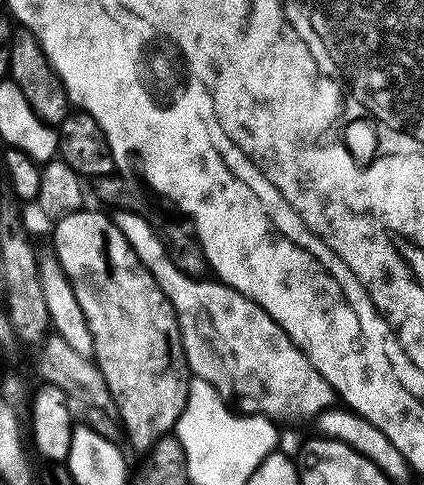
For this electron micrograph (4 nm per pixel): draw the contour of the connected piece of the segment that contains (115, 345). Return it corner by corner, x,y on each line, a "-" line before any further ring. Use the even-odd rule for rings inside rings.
81,209
72,211
68,215
59,216
55,220
56,228
52,231
52,247
56,250
54,258
59,263
60,268
64,270
64,276
70,281
70,285
74,289
74,297
78,297
78,305
82,305
82,313
86,317
86,325
90,325
90,337
92,338
91,358
94,360
96,368
102,373
102,377
106,377
106,385
112,394
112,407
114,411
120,414
120,423
124,426
125,433
128,434
128,443
134,450
140,451
139,453
146,453
154,445
154,441
158,441
163,435
169,434
175,428
176,422
180,420
180,414
184,412
184,406
188,400
190,372
188,362
184,356
184,350
182,349
180,326
176,320
174,309
166,297
166,293
162,293
158,281
154,281
154,277
150,277
150,269
146,269
146,265
142,265
142,261
138,261
134,249
130,249
126,237
122,237
115,218
108,216
107,219
103,215
105,212
103,210
100,211

